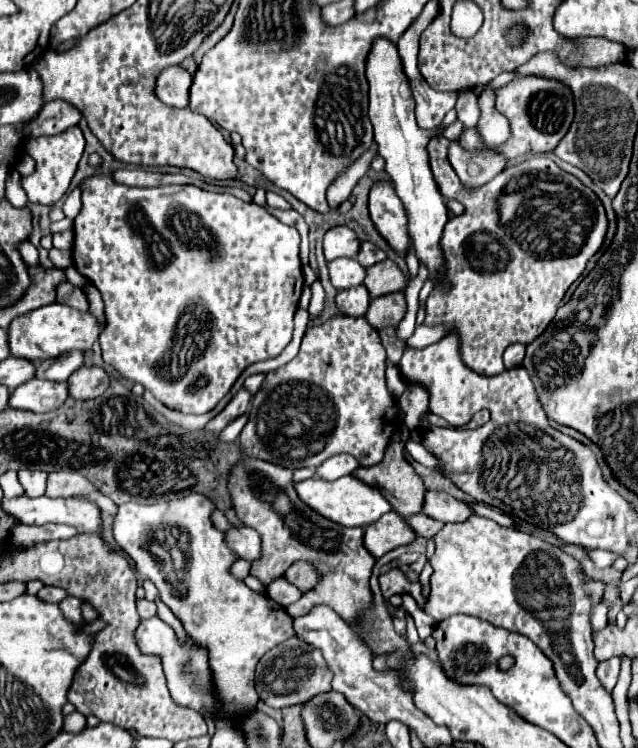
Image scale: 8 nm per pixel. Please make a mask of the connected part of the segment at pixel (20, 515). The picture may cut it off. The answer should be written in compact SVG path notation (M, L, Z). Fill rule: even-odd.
M84 495L52 499L52 497L16 497L4 499L4 509L8 509L24 525L44 525L44 523L64 523L78 533L102 533L100 507Z

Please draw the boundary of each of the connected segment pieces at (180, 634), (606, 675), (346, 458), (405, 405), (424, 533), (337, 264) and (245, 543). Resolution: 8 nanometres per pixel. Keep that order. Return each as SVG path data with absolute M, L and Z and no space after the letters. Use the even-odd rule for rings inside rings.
M158 597L154 602L157 605L158 617L167 624L170 624L170 626L174 629L180 643L184 643L188 639L188 636L179 619Z
M610 657L610 659L602 661L596 669L596 675L608 693L612 693L616 681L618 681L618 671L620 671L620 659L618 657Z
M334 455L330 459L326 459L318 469L316 469L316 475L324 481L334 481L338 477L344 477L344 475L350 475L358 465L358 461L352 457L352 455Z
M410 383L398 403L400 403L400 409L404 411L404 425L410 431L418 429L422 419L436 427L450 427L448 423L440 423L440 417L428 411L428 391L418 383Z
M416 513L416 515L408 517L406 523L412 527L412 531L414 531L418 537L426 537L426 539L428 539L428 537L434 537L434 535L444 527L444 523L432 521L432 519L426 517L424 513Z
M340 257L334 261L328 261L328 273L330 273L330 281L332 285L340 291L340 289L350 289L362 283L366 269L348 257Z
M232 527L224 531L226 545L242 559L254 561L260 557L260 535L248 527Z

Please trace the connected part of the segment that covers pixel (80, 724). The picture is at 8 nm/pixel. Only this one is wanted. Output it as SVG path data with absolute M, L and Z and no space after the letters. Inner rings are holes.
M70 713L70 715L64 715L64 729L68 731L80 731L86 727L86 717L80 715L80 713Z

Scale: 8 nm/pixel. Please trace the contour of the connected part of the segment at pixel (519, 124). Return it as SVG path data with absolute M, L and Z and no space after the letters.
M520 77L496 89L496 109L510 121L510 139L502 147L488 147L478 135L476 127L464 128L459 138L462 147L468 151L490 149L496 153L504 153L510 159L526 153L550 153L566 135L574 117L574 103L568 87L560 85L558 81L548 81L540 77Z

